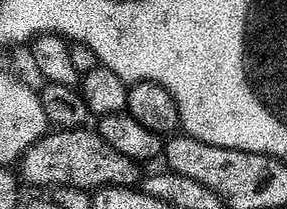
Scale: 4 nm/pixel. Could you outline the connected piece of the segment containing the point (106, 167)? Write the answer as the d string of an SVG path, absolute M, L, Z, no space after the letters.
M89 127L50 132L26 151L19 165L19 173L26 186L34 185L35 188L46 191L72 185L90 191L132 189L142 184L141 169L138 162L127 159L127 155L119 155L115 147L110 147L100 133Z

